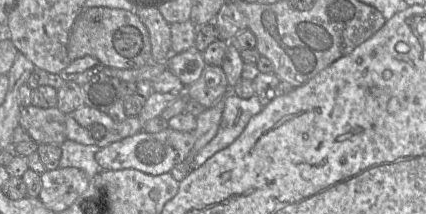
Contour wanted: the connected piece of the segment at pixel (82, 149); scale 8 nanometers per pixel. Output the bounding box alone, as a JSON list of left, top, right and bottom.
[59,140,102,180]

